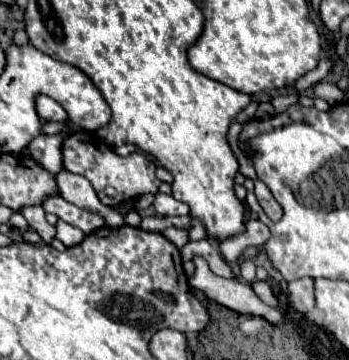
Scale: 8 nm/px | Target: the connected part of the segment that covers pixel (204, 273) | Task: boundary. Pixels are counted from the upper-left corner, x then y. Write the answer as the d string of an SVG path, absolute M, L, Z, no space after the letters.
M199 256L193 258L195 264L195 272L189 278L191 288L201 290L207 294L207 298L239 312L239 314L251 314L251 316L263 316L265 320L269 320L271 324L279 324L283 314L271 306L267 306L265 302L261 302L255 292L251 290L249 284L241 282L241 280L227 280L221 276L215 276L207 262Z

